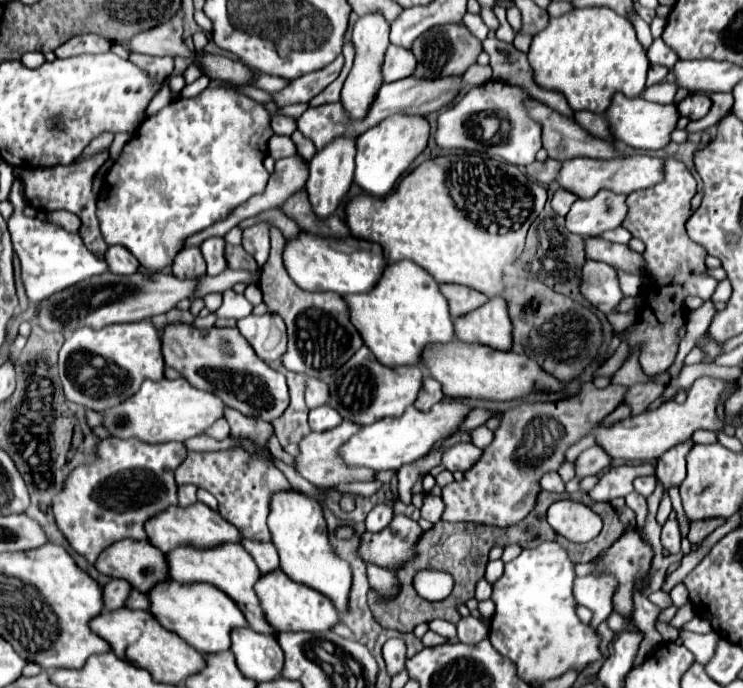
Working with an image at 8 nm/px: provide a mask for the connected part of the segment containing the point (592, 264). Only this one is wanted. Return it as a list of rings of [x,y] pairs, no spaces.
[[[587,259],[581,269],[581,277],[583,277],[579,285],[581,295],[605,315],[613,313],[617,303],[623,299],[617,273],[613,271],[613,267],[601,261]]]

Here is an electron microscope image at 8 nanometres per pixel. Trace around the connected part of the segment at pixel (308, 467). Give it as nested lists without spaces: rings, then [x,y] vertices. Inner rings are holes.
[[[343,421],[341,425],[337,425],[335,429],[323,431],[323,433],[309,433],[301,443],[301,453],[297,457],[297,471],[301,473],[301,477],[305,477],[309,483],[317,485],[317,487],[335,487],[341,483],[355,483],[355,481],[375,481],[375,475],[371,469],[349,469],[349,465],[345,465],[345,461],[341,461],[341,457],[337,457],[341,445],[345,445],[345,441],[349,441],[349,437],[353,433],[357,433],[357,429],[361,429],[359,425],[353,425],[353,421]]]

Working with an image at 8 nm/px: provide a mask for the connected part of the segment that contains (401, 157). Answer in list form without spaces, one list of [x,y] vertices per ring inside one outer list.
[[[397,115],[387,117],[381,125],[367,129],[357,139],[357,157],[355,157],[355,183],[369,195],[383,197],[387,195],[395,181],[407,171],[407,167],[415,161],[415,157],[427,147],[431,125],[427,117],[417,115]]]

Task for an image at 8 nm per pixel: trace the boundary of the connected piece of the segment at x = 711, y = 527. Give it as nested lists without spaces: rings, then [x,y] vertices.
[[[713,517],[713,519],[701,519],[701,521],[693,521],[691,523],[691,531],[687,535],[691,545],[699,545],[709,533],[713,533],[719,525],[723,525],[725,519],[723,517]]]

